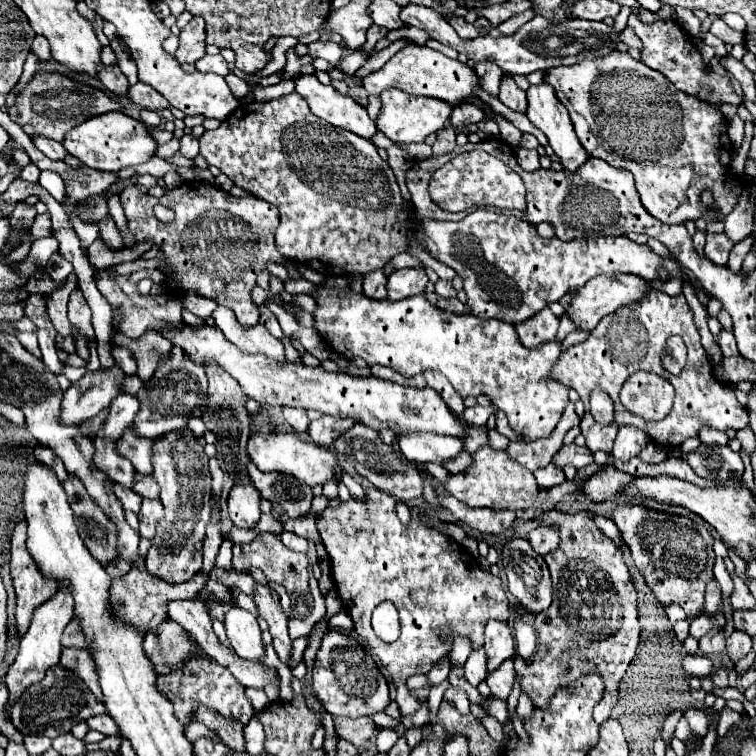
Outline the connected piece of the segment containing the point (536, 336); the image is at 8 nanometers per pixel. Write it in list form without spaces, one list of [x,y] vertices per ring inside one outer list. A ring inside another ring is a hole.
[[[545,308],[541,314],[521,322],[521,326],[515,326],[515,330],[527,348],[535,348],[547,340],[553,340],[557,336],[557,326],[559,318],[549,308]]]

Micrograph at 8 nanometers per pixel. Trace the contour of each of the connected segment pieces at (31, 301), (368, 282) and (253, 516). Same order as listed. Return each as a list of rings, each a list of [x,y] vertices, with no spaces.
[[[29,295],[25,302],[24,313],[34,322],[37,328],[46,329],[53,339],[57,337],[57,331],[48,316],[46,300],[43,295]]]
[[[373,270],[365,274],[363,276],[363,294],[373,300],[385,300],[387,298],[385,282],[387,282],[387,276],[383,274],[383,270]]]
[[[251,482],[235,484],[227,498],[229,516],[239,528],[253,528],[261,518],[261,496]]]

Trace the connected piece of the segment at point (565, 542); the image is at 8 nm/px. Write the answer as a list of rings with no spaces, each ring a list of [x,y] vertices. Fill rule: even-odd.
[[[593,510],[565,514],[561,544],[557,550],[545,554],[553,580],[553,602],[535,618],[539,646],[527,668],[517,668],[517,678],[533,704],[545,710],[559,686],[599,672],[607,686],[607,692],[603,692],[601,702],[595,706],[595,720],[601,724],[609,718],[617,702],[619,682],[635,656],[641,628],[637,622],[637,596],[623,554],[597,528],[593,518]]]

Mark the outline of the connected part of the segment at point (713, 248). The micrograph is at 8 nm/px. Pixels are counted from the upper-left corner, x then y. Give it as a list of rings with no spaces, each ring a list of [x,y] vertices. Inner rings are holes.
[[[725,232],[707,234],[705,256],[707,256],[711,262],[715,262],[715,264],[727,264],[731,248],[733,248],[733,242],[727,238]]]

